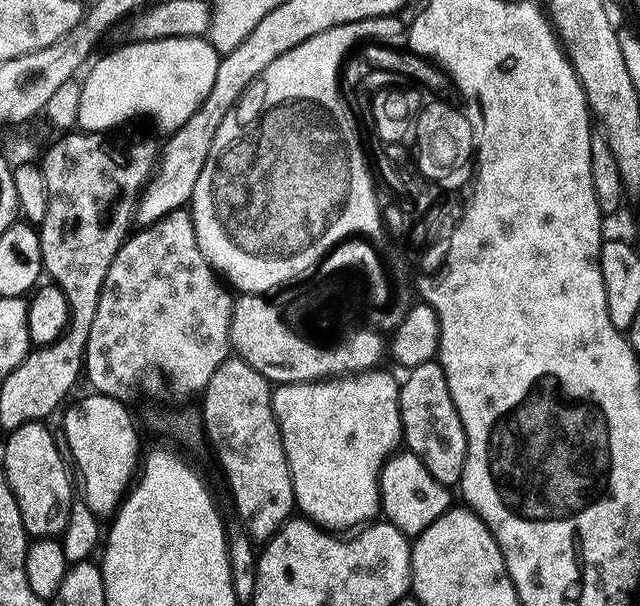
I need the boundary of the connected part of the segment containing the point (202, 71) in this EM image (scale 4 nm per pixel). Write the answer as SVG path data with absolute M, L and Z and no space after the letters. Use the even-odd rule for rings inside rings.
M165 39L164 41L140 41L138 43L130 43L124 49L119 49L116 53L111 53L108 57L103 57L99 62L96 60L90 66L89 72L86 74L85 80L82 82L83 90L81 91L81 105L78 128L85 133L105 133L110 134L111 129L115 129L118 125L123 125L126 121L135 121L138 117L148 117L149 120L155 121L155 125L159 129L164 129L167 135L178 132L179 129L185 127L189 119L198 111L201 106L206 103L209 93L213 89L213 85L217 80L217 71L221 60L221 54L211 45L207 39Z

